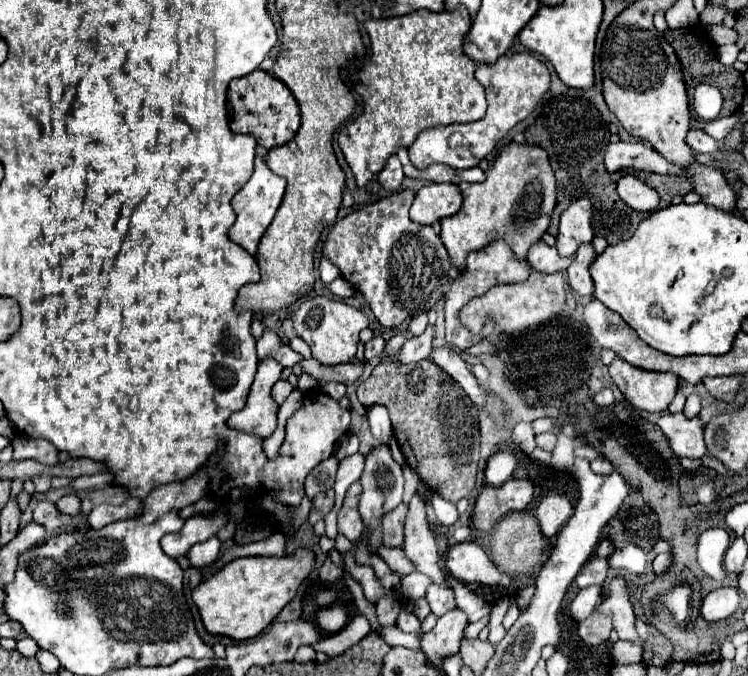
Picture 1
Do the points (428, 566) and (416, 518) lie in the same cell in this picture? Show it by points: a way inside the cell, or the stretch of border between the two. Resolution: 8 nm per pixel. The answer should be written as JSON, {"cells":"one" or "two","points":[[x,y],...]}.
{"cells":"one","points":[[425,542]]}

